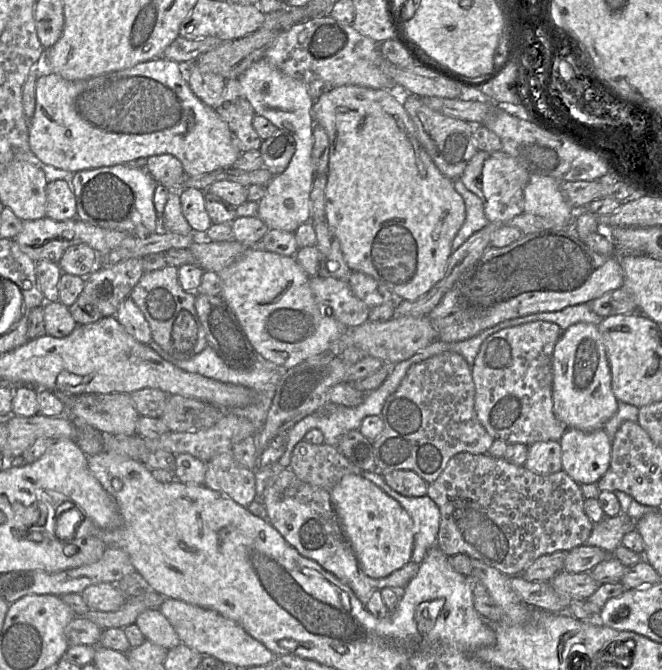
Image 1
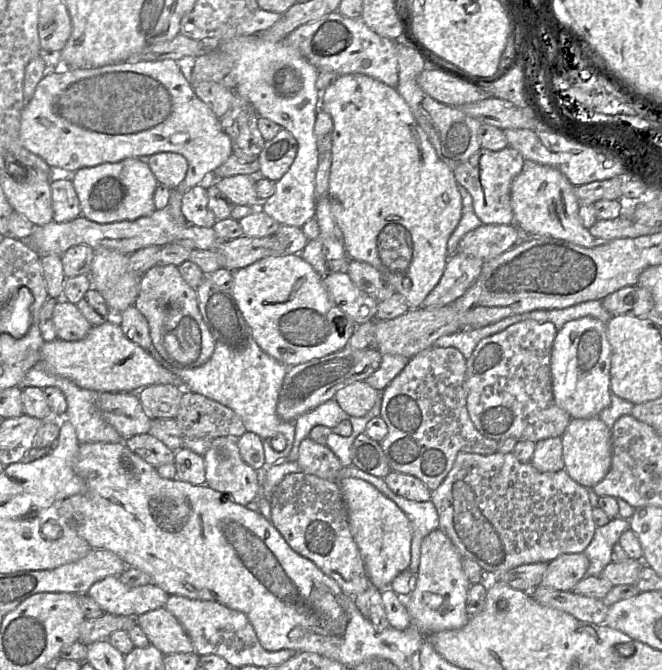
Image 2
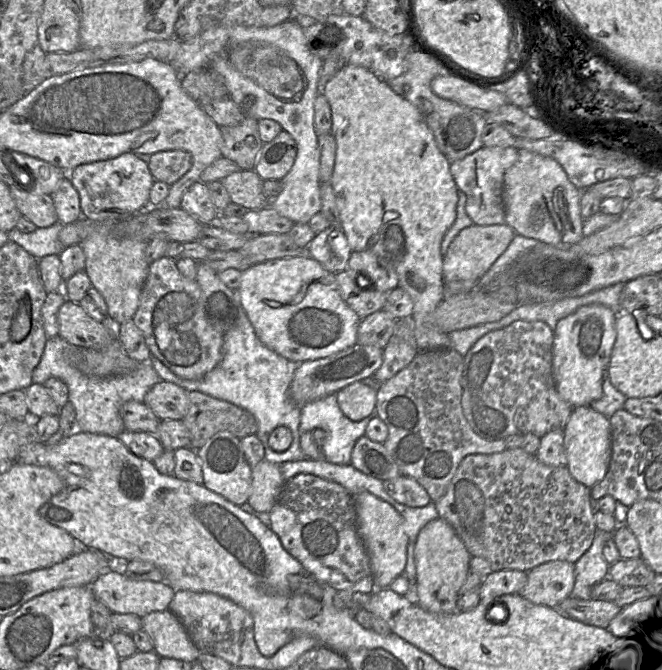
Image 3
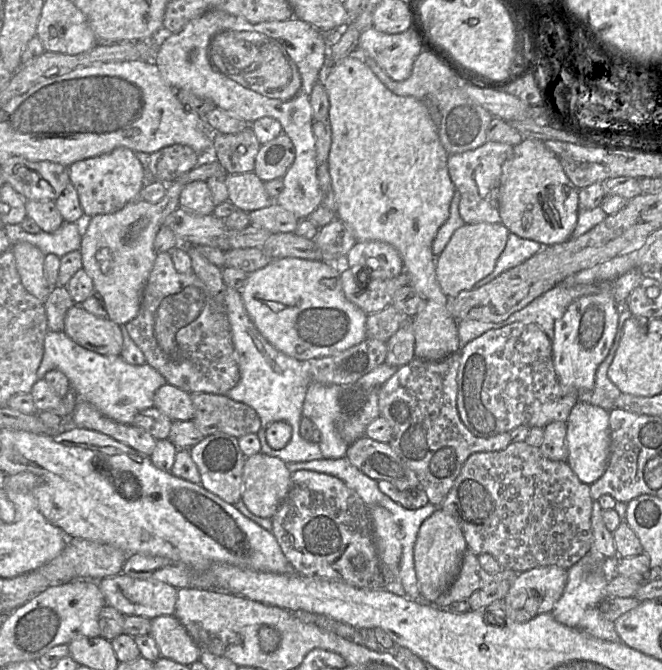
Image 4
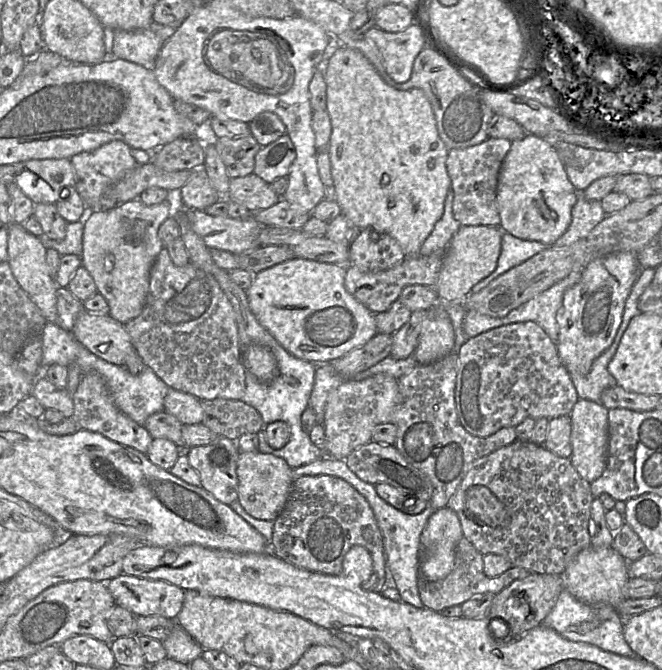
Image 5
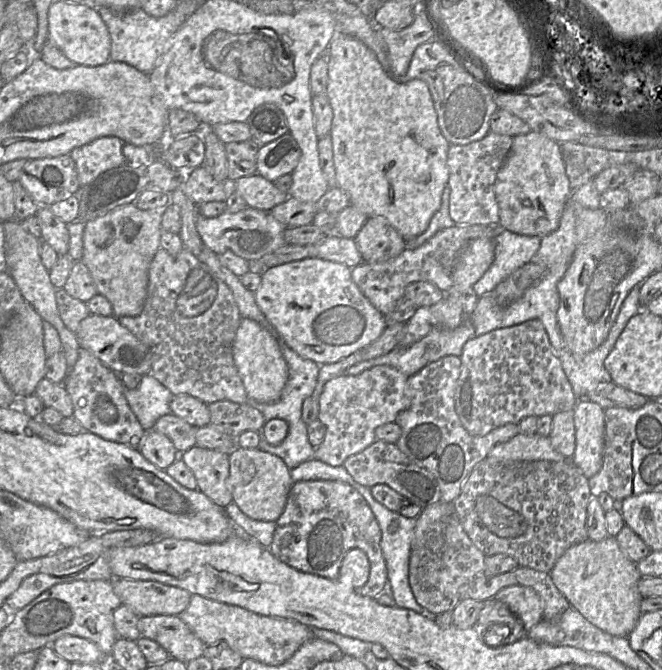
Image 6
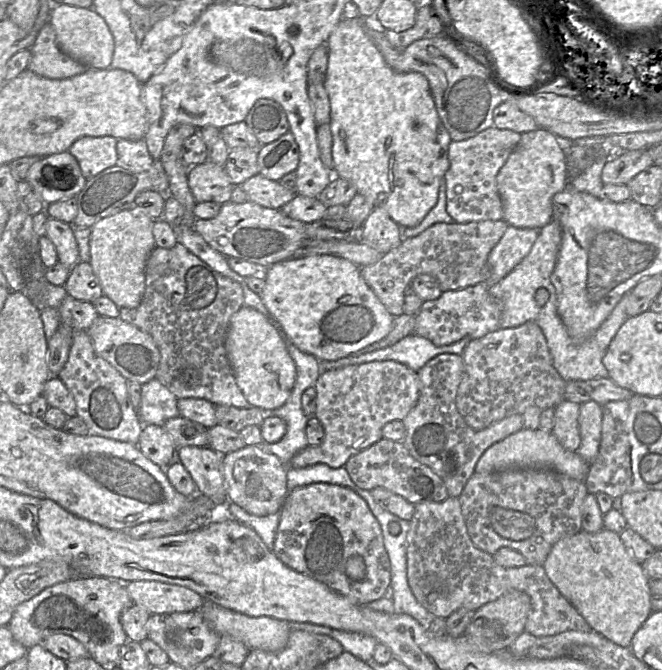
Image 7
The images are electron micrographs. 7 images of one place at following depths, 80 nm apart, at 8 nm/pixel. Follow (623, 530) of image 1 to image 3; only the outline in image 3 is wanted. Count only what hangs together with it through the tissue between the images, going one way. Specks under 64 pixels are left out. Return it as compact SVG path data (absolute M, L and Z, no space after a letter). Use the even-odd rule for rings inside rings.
M597 531L591 547L575 563L575 584L570 597L591 599L592 587L608 577L611 564L606 561L603 548L611 538L613 538L613 532Z

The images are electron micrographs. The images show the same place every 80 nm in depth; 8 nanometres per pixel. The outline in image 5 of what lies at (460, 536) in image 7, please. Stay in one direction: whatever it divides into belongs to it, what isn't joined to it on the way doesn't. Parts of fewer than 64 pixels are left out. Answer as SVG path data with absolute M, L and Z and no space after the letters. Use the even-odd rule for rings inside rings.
M463 537L457 544L455 550L454 567L444 579L440 581L428 581L419 573L419 596L426 608L440 612L447 607L461 605L463 602L477 594L497 594L513 581L524 579L531 573L531 571L521 567L511 567L497 577L486 576L484 574L483 554L481 554L470 541Z

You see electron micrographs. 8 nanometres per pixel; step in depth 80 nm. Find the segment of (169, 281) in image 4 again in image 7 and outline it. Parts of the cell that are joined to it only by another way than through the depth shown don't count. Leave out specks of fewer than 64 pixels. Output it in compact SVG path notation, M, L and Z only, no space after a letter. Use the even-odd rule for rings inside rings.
M179 242L170 249L156 246L152 250L145 277L146 288L140 305L136 308L119 308L119 317L153 338L160 352L156 374L160 383L178 399L202 398L215 406L250 407L236 383L225 350L230 318L244 305L241 285L213 270Z

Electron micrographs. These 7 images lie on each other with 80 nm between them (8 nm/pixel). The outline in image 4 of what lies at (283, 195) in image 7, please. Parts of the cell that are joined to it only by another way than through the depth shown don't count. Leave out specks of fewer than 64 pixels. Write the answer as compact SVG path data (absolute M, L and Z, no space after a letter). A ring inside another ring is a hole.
M253 172L228 174L228 201L247 213L266 208L274 203L267 194L265 183Z

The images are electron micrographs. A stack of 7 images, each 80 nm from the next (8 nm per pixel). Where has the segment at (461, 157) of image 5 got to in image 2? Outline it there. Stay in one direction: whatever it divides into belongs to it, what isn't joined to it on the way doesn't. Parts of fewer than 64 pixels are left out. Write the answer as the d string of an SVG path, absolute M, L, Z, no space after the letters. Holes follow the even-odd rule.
M509 146L499 151L481 148L453 170L455 180L472 196L474 211L484 225L514 223L510 199L511 185L521 172L524 161L522 155Z

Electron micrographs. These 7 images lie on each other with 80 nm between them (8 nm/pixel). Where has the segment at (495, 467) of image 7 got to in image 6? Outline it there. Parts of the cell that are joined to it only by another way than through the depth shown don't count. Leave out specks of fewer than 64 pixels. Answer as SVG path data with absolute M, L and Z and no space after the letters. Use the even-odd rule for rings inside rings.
M517 434L510 440L495 445L488 453L489 459L503 462L551 461L560 462L566 458L556 451L549 437Z

